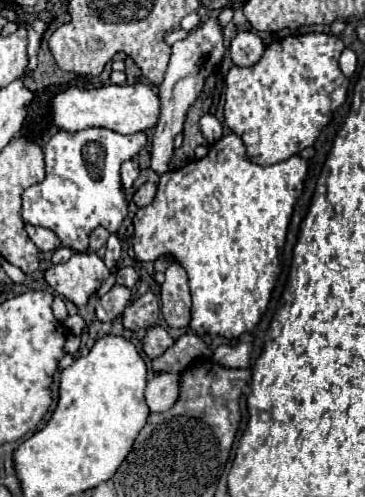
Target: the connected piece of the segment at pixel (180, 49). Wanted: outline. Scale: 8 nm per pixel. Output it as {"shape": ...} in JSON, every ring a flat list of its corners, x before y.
{"shape":[[207,17,201,21,193,31,187,33,185,39,177,41,173,45,173,55,169,61,169,67,165,71,165,79,159,85,159,97,161,97,161,119,155,127,153,137,153,149,151,149,151,169,157,175,163,175,169,171,169,161,173,157,173,139,183,129,185,113,199,97,205,79,211,73,217,73,225,57,225,45,223,45,223,25,217,17]]}

